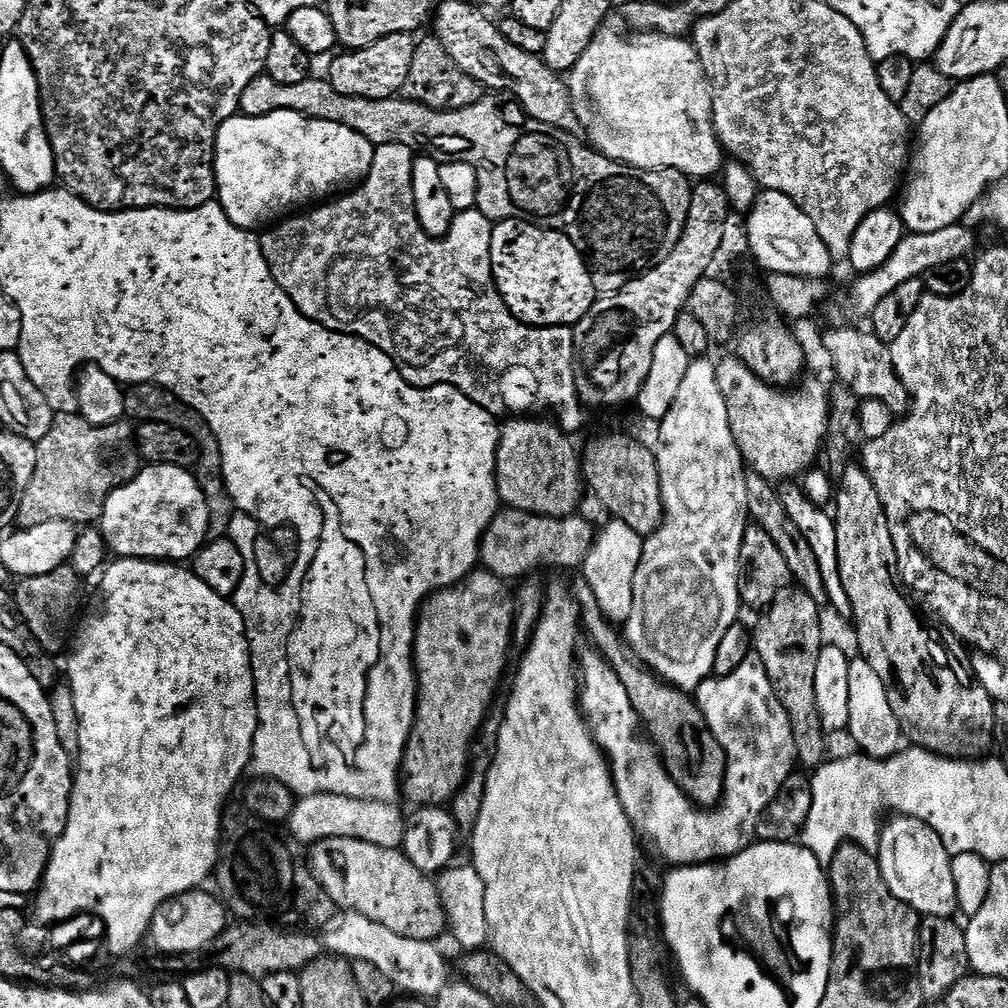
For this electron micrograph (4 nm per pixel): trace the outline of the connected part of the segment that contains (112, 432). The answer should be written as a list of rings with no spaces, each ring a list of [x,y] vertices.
[[[79,414],[57,415],[46,438],[36,444],[34,478],[30,478],[30,486],[26,486],[22,494],[22,506],[18,506],[16,524],[21,529],[33,528],[51,520],[65,520],[77,526],[95,525],[104,513],[106,498],[110,498],[114,490],[129,484],[138,475],[141,467],[142,457],[136,448],[136,434],[131,423],[117,422],[94,426],[83,420]]]

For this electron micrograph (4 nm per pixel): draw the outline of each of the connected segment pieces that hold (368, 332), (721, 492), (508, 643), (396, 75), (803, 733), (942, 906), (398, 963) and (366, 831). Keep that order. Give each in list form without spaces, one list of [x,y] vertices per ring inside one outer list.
[[[381,144],[377,147],[374,162],[370,166],[367,176],[355,190],[341,195],[335,202],[321,203],[303,214],[281,219],[275,226],[269,227],[259,237],[259,242],[262,246],[262,254],[272,271],[272,277],[278,282],[278,286],[282,286],[282,290],[286,290],[286,294],[294,302],[294,306],[307,320],[321,324],[329,332],[341,332],[344,336],[357,336],[358,339],[367,340],[369,344],[374,344],[377,348],[383,348],[385,353],[391,356],[392,361],[396,363],[396,369],[400,371],[401,378],[408,384],[413,384],[416,388],[433,388],[439,384],[454,386],[462,394],[466,394],[466,398],[478,402],[478,406],[482,406],[493,414],[499,413],[500,404],[508,411],[508,414],[548,414],[544,412],[553,412],[554,415],[560,416],[556,418],[565,432],[576,434],[576,431],[584,424],[586,408],[585,405],[581,404],[580,396],[576,392],[576,370],[574,367],[576,342],[573,329],[568,326],[534,328],[532,325],[520,321],[506,306],[506,302],[500,296],[500,291],[496,289],[496,279],[492,277],[490,242],[492,241],[494,224],[493,221],[487,220],[480,211],[457,212],[455,218],[452,219],[450,230],[439,238],[433,238],[424,233],[416,217],[414,186],[412,185],[413,159],[414,152],[408,144]]]
[[[696,358],[691,361],[686,370],[686,378],[682,378],[682,386],[678,386],[678,394],[665,414],[659,421],[660,445],[655,445],[656,461],[658,462],[658,478],[660,479],[660,493],[664,507],[664,519],[659,528],[647,536],[644,542],[642,562],[638,562],[638,574],[634,574],[634,600],[630,606],[630,618],[622,625],[624,639],[632,648],[632,655],[641,660],[644,665],[655,672],[667,684],[673,684],[681,690],[695,690],[700,683],[709,679],[716,671],[716,655],[726,630],[734,626],[741,619],[742,603],[739,596],[739,550],[742,549],[744,532],[750,525],[748,507],[746,506],[746,478],[748,472],[742,454],[734,442],[734,434],[730,430],[730,418],[726,414],[726,400],[718,390],[716,364],[708,358]]]
[[[483,568],[470,572],[458,584],[453,584],[450,588],[443,588],[441,592],[433,592],[424,601],[416,617],[416,641],[412,647],[412,655],[416,666],[416,721],[412,727],[412,733],[408,739],[408,745],[404,751],[404,763],[402,765],[402,796],[409,800],[412,806],[444,806],[447,805],[458,794],[458,790],[469,779],[468,759],[472,756],[472,743],[476,740],[480,728],[485,727],[489,719],[488,711],[492,708],[492,699],[496,696],[496,691],[500,688],[500,679],[504,676],[504,666],[508,662],[508,648],[513,647],[512,643],[512,623],[516,621],[516,601],[514,592],[505,581],[499,576],[488,572]]]
[[[413,33],[390,34],[378,42],[365,48],[345,51],[328,68],[328,83],[343,96],[357,96],[371,100],[390,100],[403,93],[404,83],[410,74],[410,62],[414,62],[414,54],[418,47]]]
[[[792,591],[773,601],[763,613],[765,616],[761,618],[756,632],[754,628],[754,655],[762,662],[762,666],[766,666],[766,674],[770,678],[774,694],[778,702],[782,702],[790,718],[797,761],[801,765],[805,764],[803,765],[805,769],[815,770],[825,763],[829,755],[827,754],[829,737],[820,720],[820,711],[816,709],[814,690],[814,674],[818,670],[818,658],[820,651],[826,647],[824,628],[820,625],[822,608],[805,592]]]
[[[899,814],[883,825],[878,841],[878,859],[882,878],[894,894],[906,906],[910,906],[921,917],[937,916],[952,918],[957,915],[956,891],[954,890],[954,872],[952,870],[952,853],[946,850],[942,838],[930,830],[926,822],[918,822],[912,816]]]
[[[351,910],[341,911],[328,923],[322,932],[322,944],[327,951],[329,948],[332,956],[342,956],[349,962],[371,962],[378,966],[378,970],[382,970],[382,974],[386,974],[386,978],[390,978],[401,993],[416,998],[436,997],[450,980],[448,964],[433,941],[402,938],[402,934],[394,934],[394,930],[386,930],[386,926]]]
[[[313,792],[297,799],[294,810],[286,822],[286,827],[292,833],[298,843],[311,846],[326,838],[354,838],[362,842],[370,842],[374,846],[386,846],[387,848],[400,848],[404,842],[405,813],[399,812],[396,804],[387,804],[377,800],[363,800],[362,798],[350,798],[333,792]]]

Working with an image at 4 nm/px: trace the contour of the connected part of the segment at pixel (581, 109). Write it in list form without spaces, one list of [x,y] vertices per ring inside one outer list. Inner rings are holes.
[[[603,26],[597,29],[596,36],[586,46],[586,52],[582,58],[567,73],[566,83],[568,85],[568,98],[572,101],[572,109],[576,115],[576,123],[583,139],[587,141],[596,151],[601,152],[606,158],[616,160],[620,164],[629,164],[631,168],[669,168],[678,170],[689,178],[712,178],[721,171],[726,156],[720,147],[720,139],[712,125],[712,89],[704,75],[704,64],[700,61],[700,55],[696,52],[691,39],[678,36],[661,36],[658,32],[619,32],[616,28]]]

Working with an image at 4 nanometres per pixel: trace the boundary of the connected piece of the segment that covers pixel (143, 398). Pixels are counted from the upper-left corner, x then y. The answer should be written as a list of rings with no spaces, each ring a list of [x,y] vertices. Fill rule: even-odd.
[[[134,384],[127,389],[124,397],[124,414],[132,422],[158,422],[169,424],[194,438],[200,453],[196,459],[194,475],[198,486],[202,490],[202,498],[206,498],[206,510],[208,511],[208,540],[222,540],[229,535],[228,527],[232,524],[232,516],[237,515],[235,504],[226,490],[226,482],[222,474],[222,458],[218,438],[206,426],[202,414],[198,414],[190,406],[186,406],[180,399],[168,392],[165,388],[159,388],[157,384]]]

